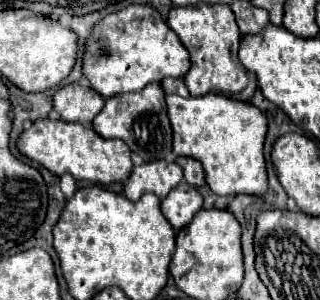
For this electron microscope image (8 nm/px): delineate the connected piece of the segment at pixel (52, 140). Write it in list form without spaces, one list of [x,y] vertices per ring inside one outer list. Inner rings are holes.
[[[36,119],[32,127],[24,129],[16,143],[18,151],[52,171],[54,175],[70,173],[76,181],[92,181],[92,183],[122,183],[130,171],[130,149],[120,139],[102,139],[90,127],[78,123],[66,123],[62,119]]]

